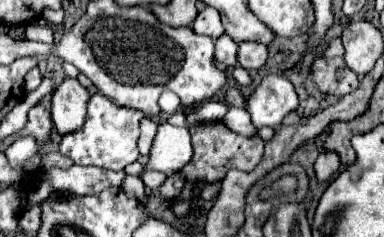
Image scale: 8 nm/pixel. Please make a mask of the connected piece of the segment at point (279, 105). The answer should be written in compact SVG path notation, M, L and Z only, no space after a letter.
M278 74L264 76L262 82L250 94L246 106L252 124L256 128L260 126L276 128L296 108L298 108L298 96L294 92L292 82Z

